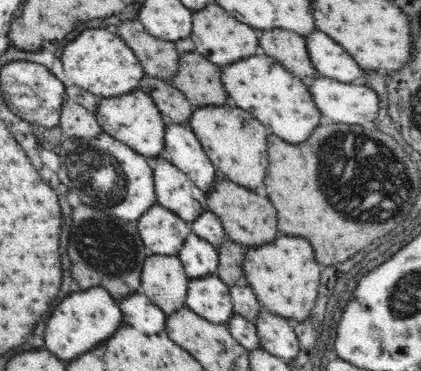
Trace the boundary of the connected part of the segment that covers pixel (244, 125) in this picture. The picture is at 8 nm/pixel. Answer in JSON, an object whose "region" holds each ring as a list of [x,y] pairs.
{"region":[[[231,103],[196,107],[191,111],[186,123],[191,132],[198,137],[217,174],[246,188],[255,189],[256,186],[262,185],[268,166],[266,137],[269,131],[252,114]]]}

